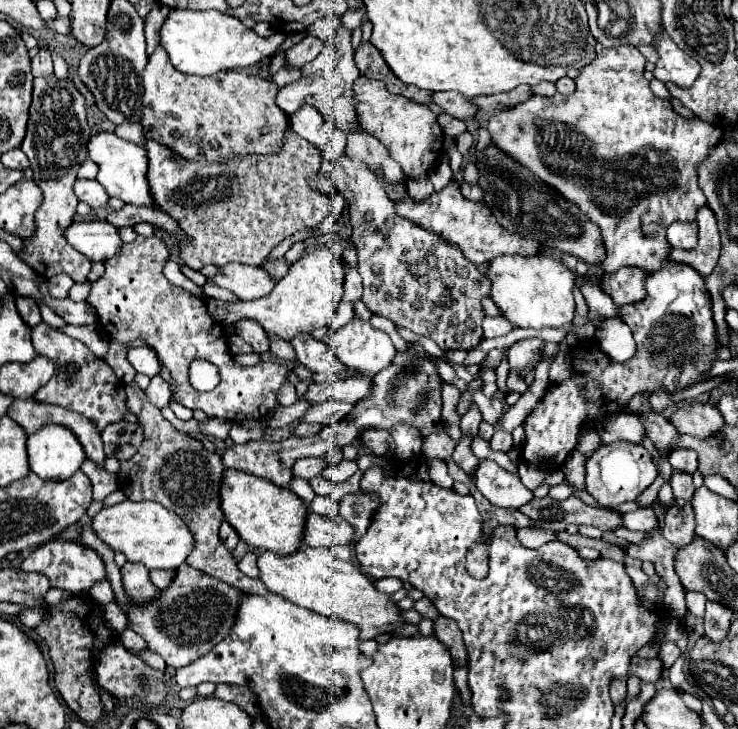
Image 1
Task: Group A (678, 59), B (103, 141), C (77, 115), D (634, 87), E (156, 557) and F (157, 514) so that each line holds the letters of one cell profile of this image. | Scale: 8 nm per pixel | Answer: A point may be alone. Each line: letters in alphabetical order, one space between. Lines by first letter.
A
B
C
D
E F

